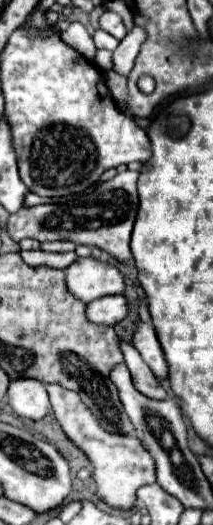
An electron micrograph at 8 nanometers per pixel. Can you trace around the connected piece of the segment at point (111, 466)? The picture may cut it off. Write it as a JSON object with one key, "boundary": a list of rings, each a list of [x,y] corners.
{"boundary":[[[47,385],[49,401],[53,407],[53,413],[63,427],[65,435],[81,447],[87,457],[93,463],[93,477],[97,483],[97,495],[117,509],[129,509],[135,505],[135,491],[141,485],[155,483],[155,461],[151,459],[151,453],[135,439],[135,435],[115,435],[105,431],[97,419],[91,415],[91,411],[83,405],[81,397],[75,391],[69,391],[61,385]]]}

